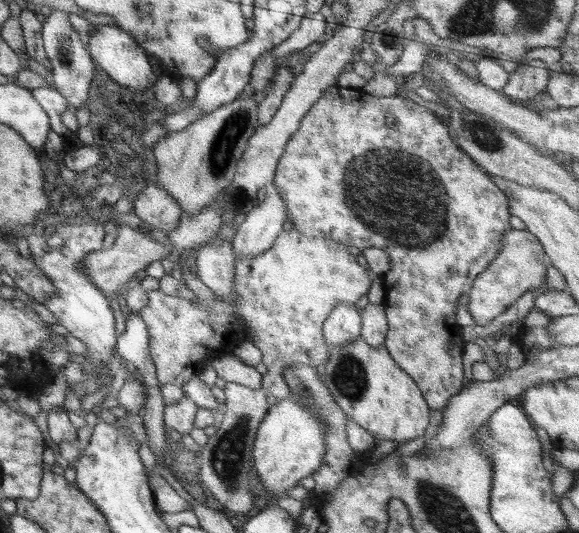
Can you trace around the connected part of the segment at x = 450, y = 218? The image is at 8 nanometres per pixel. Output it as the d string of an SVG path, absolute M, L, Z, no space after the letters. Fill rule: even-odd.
M335 84L328 88L323 96L311 106L307 114L303 116L299 129L287 142L285 151L279 160L279 165L276 166L276 174L272 185L273 189L279 191L279 195L283 197L283 202L287 205L286 218L293 222L295 230L305 234L307 238L328 236L335 242L341 242L344 246L350 245L361 250L379 248L389 256L392 268L389 270L390 276L387 274L387 282L384 282L387 289L385 302L383 303L386 310L388 333L383 345L389 352L389 356L397 363L397 366L403 372L406 372L421 389L425 403L429 405L430 410L442 410L447 402L465 386L461 358L463 358L463 348L466 342L461 336L462 326L457 323L455 317L457 300L462 294L471 290L474 280L495 260L496 256L499 256L503 233L511 229L508 199L493 183L492 176L459 148L450 127L443 125L437 115L426 107L422 107L400 94L375 98L360 88L353 86L348 88L346 86L339 87ZM387 114L393 115L396 120L393 128L388 128L385 124ZM441 170L443 170L443 208L441 208Z

